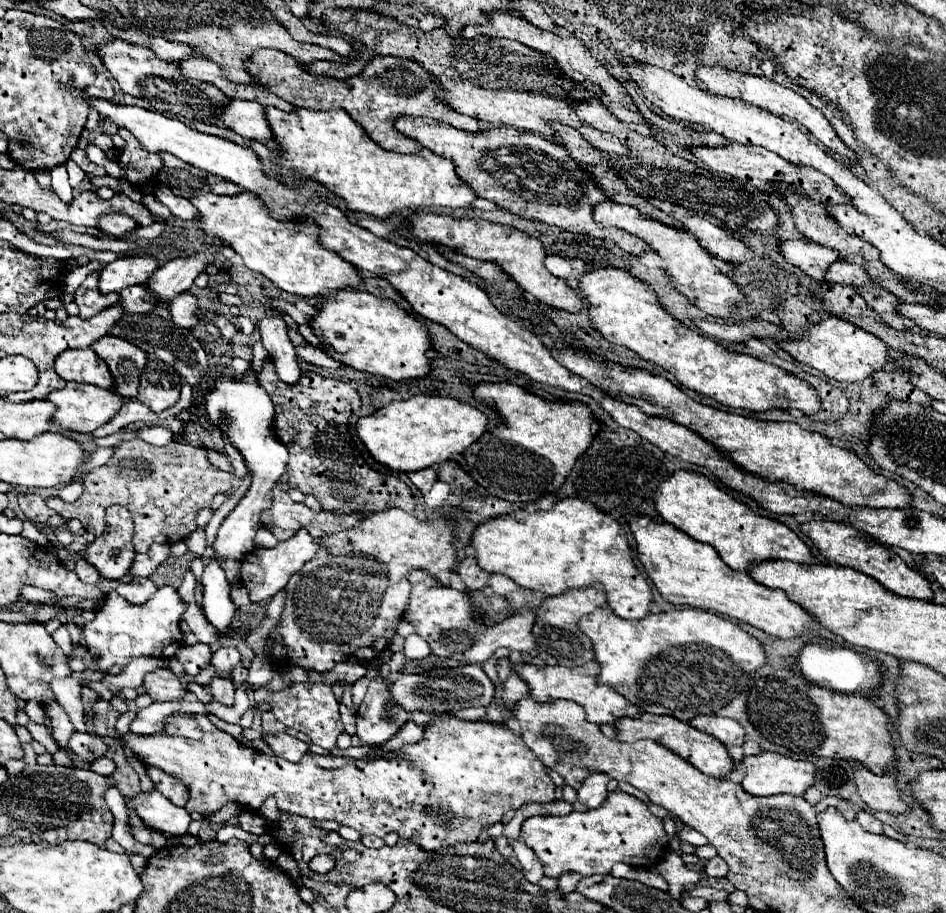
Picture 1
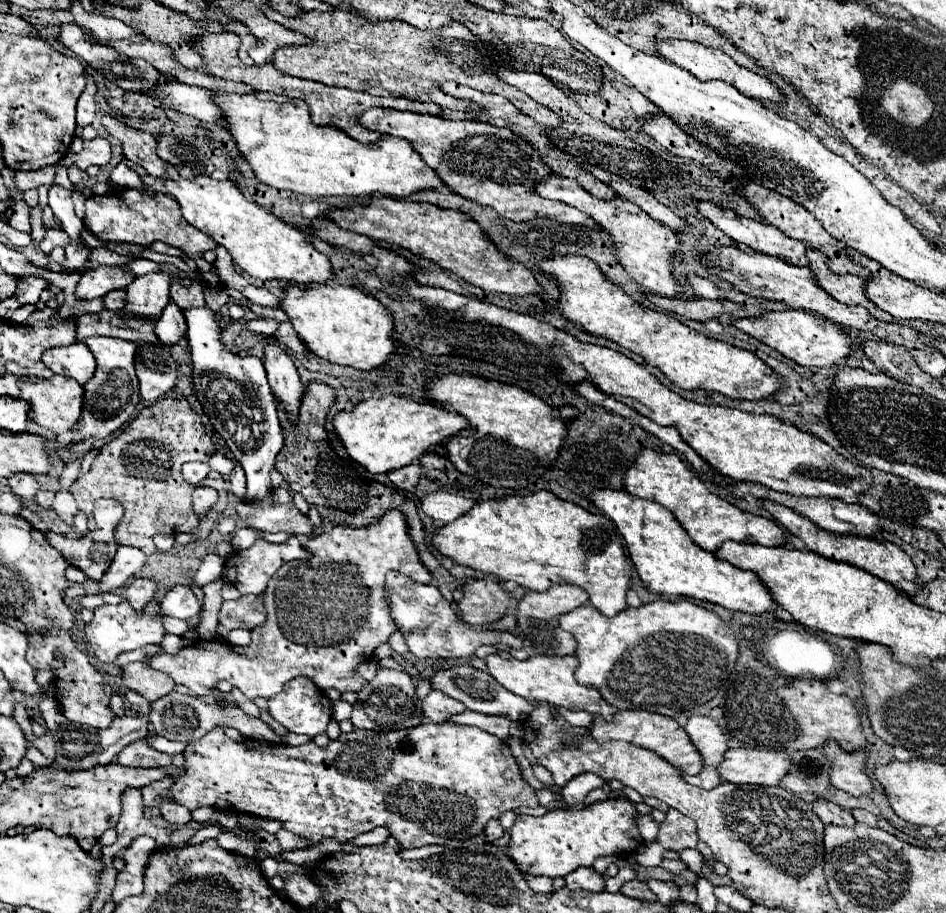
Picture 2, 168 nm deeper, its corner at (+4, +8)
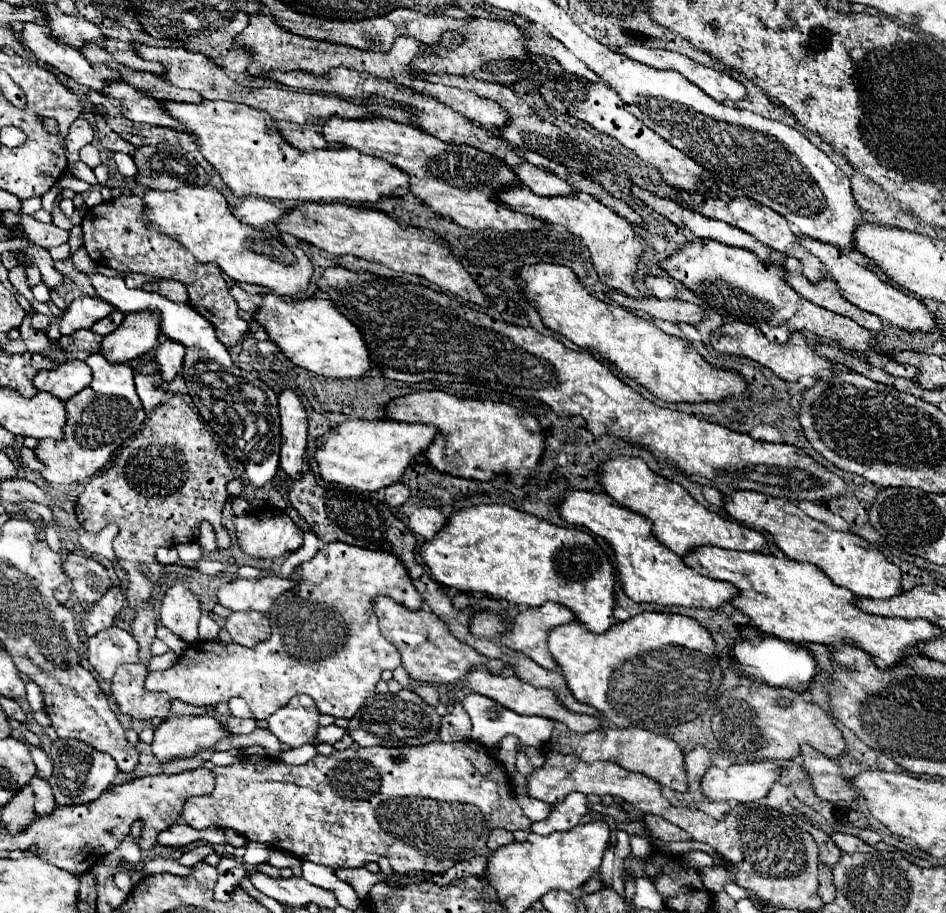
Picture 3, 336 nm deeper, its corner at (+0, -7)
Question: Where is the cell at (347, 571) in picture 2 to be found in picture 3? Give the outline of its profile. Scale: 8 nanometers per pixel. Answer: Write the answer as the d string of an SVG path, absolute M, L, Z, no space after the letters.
M344 542L326 544L312 560L300 564L294 570L292 580L296 580L296 586L278 596L270 608L272 632L268 640L262 640L262 644L256 644L252 648L244 648L236 642L224 644L220 640L194 642L172 668L150 672L146 678L146 688L152 692L166 692L170 700L182 700L194 706L220 704L228 702L234 696L240 696L246 700L246 704L254 712L254 718L258 720L268 718L278 708L286 706L292 696L308 694L316 702L320 714L350 720L350 716L354 716L362 708L364 700L374 694L380 674L384 670L396 670L400 666L398 650L380 634L378 620L372 610L374 598L384 594L394 598L396 602L404 602L404 606L408 606L410 610L418 610L422 596L414 588L406 568L396 556L388 552L364 550Z

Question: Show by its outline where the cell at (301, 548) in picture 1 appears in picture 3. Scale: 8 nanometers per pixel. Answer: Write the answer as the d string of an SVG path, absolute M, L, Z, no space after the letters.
M276 574L260 580L238 578L234 582L222 584L216 596L218 596L218 604L222 604L224 608L230 608L232 612L256 610L266 614L272 602L276 600L276 596L290 590L294 584L296 584L294 580L278 578Z

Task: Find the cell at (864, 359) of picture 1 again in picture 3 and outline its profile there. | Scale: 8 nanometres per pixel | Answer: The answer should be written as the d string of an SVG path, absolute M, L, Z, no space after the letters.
M728 322L728 324L722 324L714 334L712 334L712 340L710 340L712 348L718 350L720 354L736 354L736 356L744 356L744 358L750 358L762 366L766 366L768 370L772 370L780 380L786 380L786 382L796 382L798 378L802 376L812 376L812 378L818 378L822 374L822 370L828 370L832 368L808 342L806 338L796 332L796 334L790 334L788 342L784 344L778 344L778 342L770 342L756 326L750 326L750 324L744 324L744 322Z

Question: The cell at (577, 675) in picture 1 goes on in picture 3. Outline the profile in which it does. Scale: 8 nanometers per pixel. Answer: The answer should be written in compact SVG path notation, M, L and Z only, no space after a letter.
M472 668L472 672L468 672L466 680L464 680L464 686L468 688L468 692L476 692L476 694L482 694L486 698L492 698L494 702L498 702L500 706L512 710L512 712L518 712L518 714L524 714L524 716L544 716L544 718L550 718L550 720L558 720L562 724L566 724L572 732L576 734L584 734L584 732L592 732L592 730L598 730L602 724L592 718L592 716L582 716L582 714L574 714L574 712L568 712L554 696L554 692L546 690L546 688L534 688L522 680L518 680L516 676L510 676L510 678L502 678L502 676L492 676L490 672L486 672L484 668Z

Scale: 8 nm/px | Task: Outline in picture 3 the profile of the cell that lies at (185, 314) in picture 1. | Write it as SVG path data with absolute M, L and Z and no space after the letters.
M162 340L156 350L156 360L160 364L160 374L164 376L164 380L172 382L182 370L184 346L174 340Z

